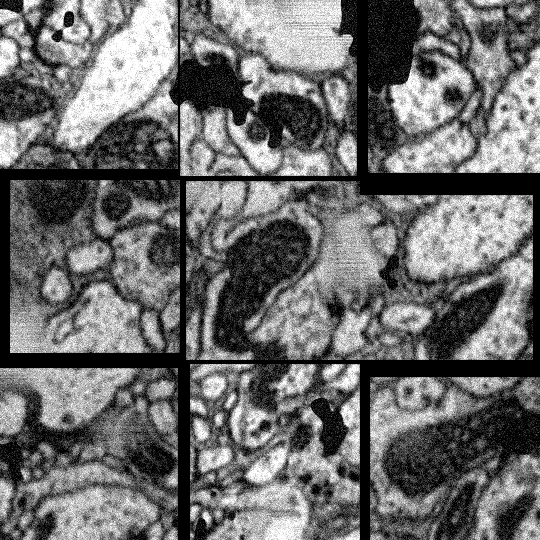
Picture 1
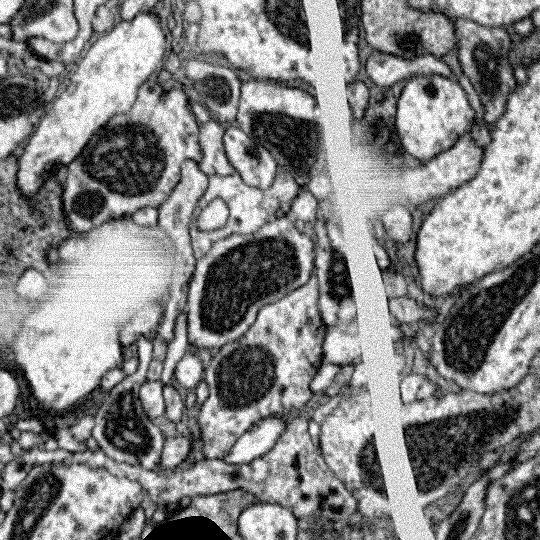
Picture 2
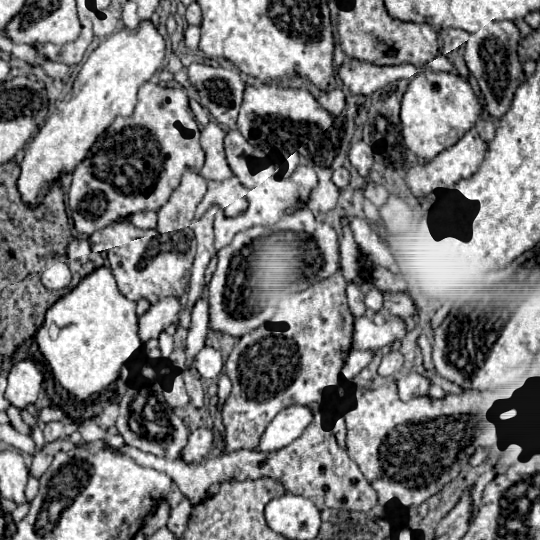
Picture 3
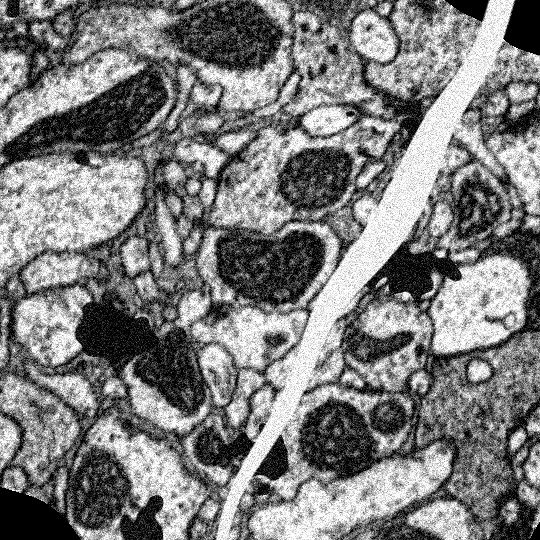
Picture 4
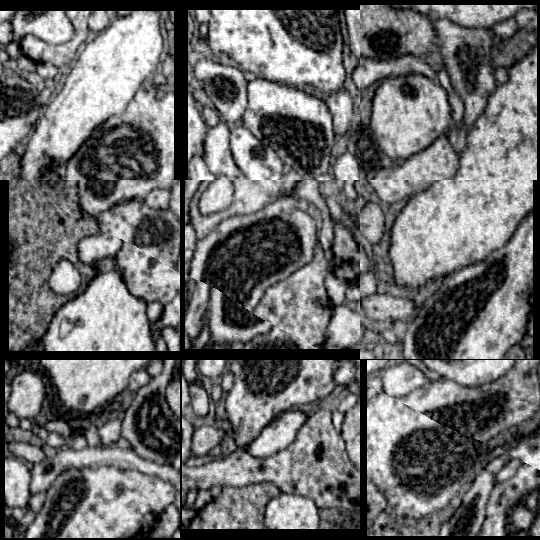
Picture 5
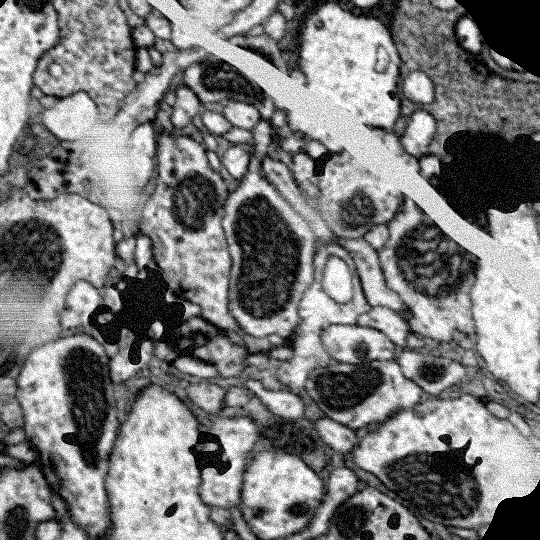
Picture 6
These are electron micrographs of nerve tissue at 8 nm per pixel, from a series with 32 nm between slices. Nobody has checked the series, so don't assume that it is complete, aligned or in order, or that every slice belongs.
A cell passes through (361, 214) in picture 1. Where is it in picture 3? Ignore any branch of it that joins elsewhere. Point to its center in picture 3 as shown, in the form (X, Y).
(378, 196)

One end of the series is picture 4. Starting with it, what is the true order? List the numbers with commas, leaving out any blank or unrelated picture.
4, 3, 2, 5, 6, 1

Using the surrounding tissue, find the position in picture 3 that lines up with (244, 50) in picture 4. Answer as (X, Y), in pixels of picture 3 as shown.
(400, 445)

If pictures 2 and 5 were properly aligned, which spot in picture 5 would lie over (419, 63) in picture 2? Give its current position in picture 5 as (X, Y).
(397, 64)

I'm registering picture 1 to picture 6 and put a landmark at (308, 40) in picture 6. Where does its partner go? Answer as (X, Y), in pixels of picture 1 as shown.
(85, 415)

